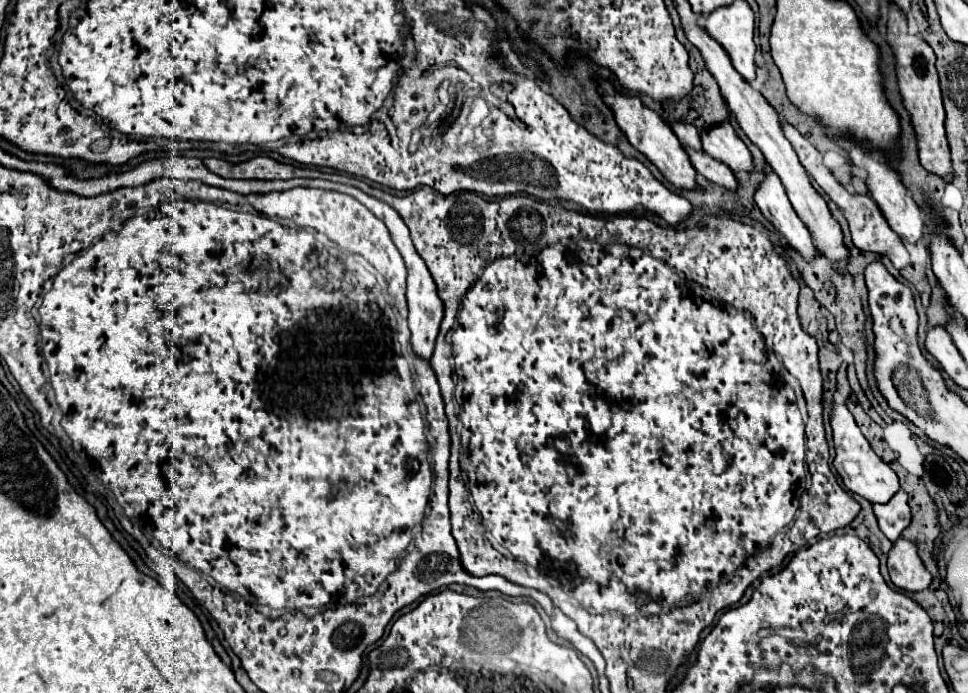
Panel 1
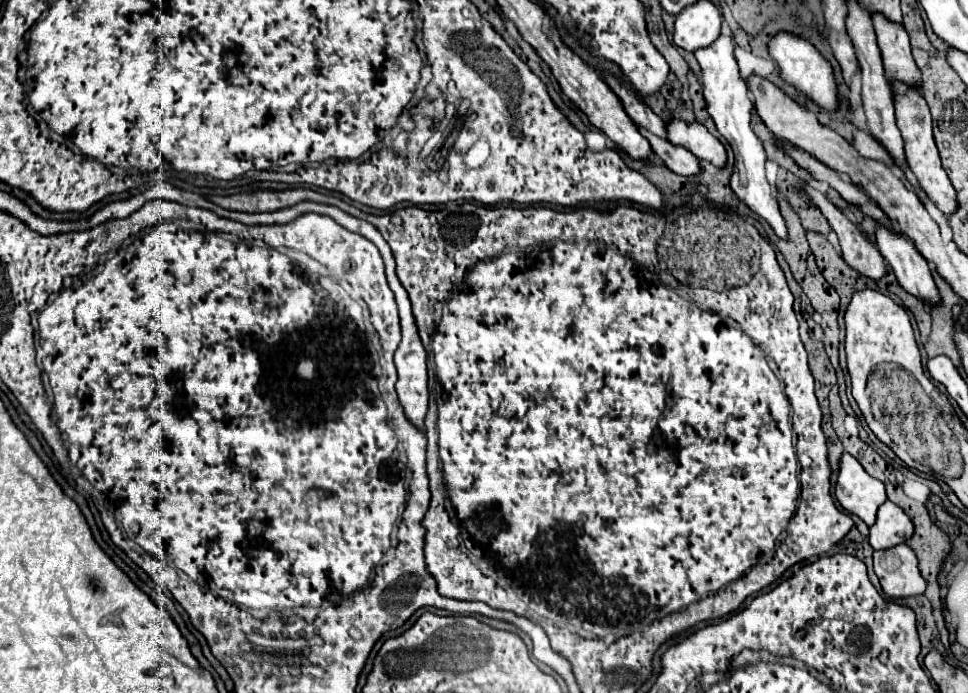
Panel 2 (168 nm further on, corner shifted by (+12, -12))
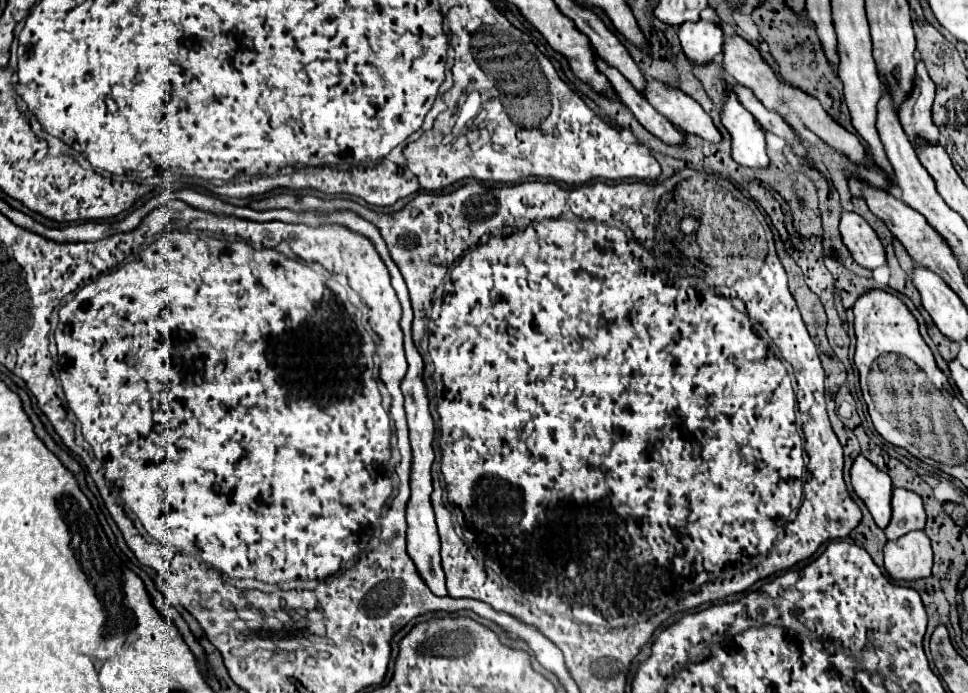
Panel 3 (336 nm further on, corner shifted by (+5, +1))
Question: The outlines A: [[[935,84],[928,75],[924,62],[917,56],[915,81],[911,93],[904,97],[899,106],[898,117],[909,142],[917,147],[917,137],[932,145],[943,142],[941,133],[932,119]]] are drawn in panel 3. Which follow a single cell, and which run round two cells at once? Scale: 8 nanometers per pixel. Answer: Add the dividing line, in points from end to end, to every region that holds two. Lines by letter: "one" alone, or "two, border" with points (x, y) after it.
A: one

